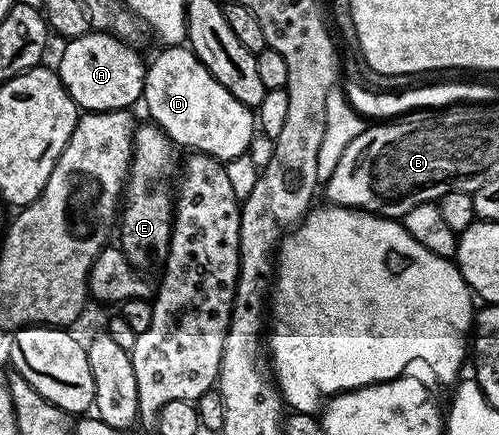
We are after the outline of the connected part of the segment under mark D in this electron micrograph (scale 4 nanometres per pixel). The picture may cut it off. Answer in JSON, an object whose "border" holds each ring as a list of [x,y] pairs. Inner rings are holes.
{"border":[[[168,45],[160,50],[162,51],[155,57],[154,61],[152,62],[151,60],[149,62],[144,75],[144,94],[142,96],[142,103],[143,106],[146,105],[146,109],[149,113],[147,116],[156,123],[157,126],[163,128],[164,132],[168,135],[168,138],[181,148],[183,148],[182,146],[188,147],[187,150],[203,155],[209,155],[223,163],[230,162],[240,155],[247,154],[247,151],[250,149],[248,147],[252,141],[252,137],[254,133],[256,134],[256,122],[253,110],[249,107],[244,107],[240,101],[232,97],[230,93],[227,93],[225,87],[220,86],[217,79],[209,73],[209,70],[206,69],[200,61],[198,61],[196,55],[193,54],[190,47],[186,45]]]}

